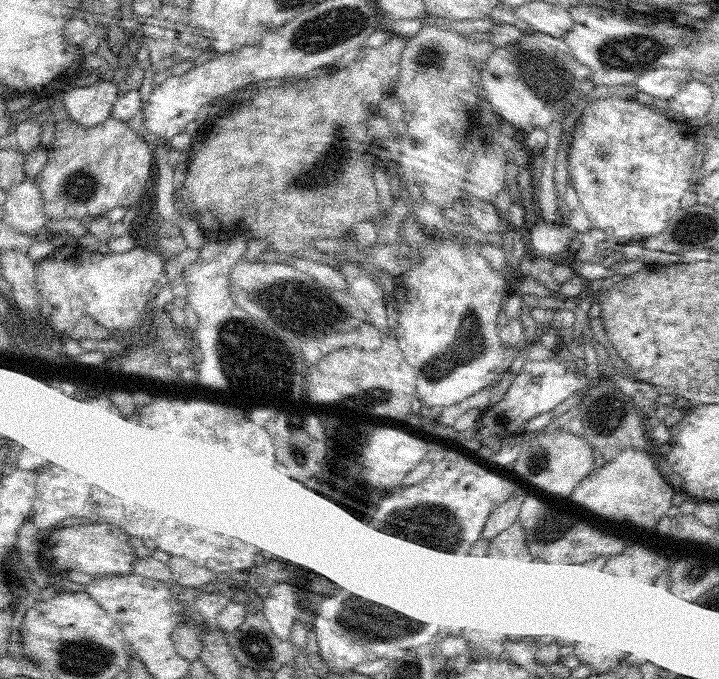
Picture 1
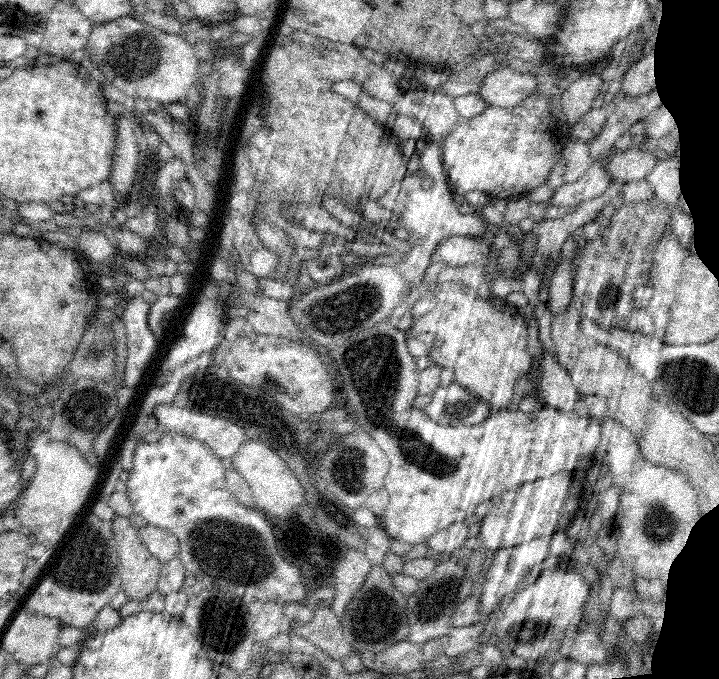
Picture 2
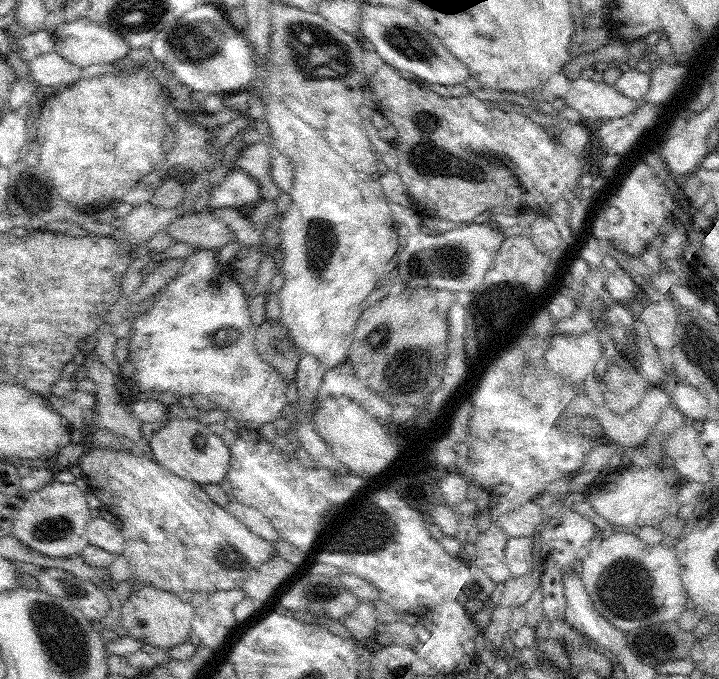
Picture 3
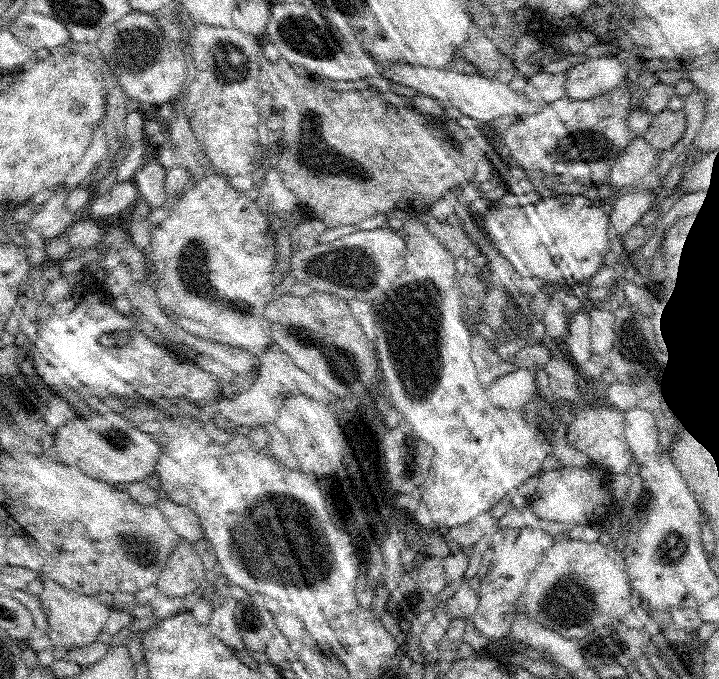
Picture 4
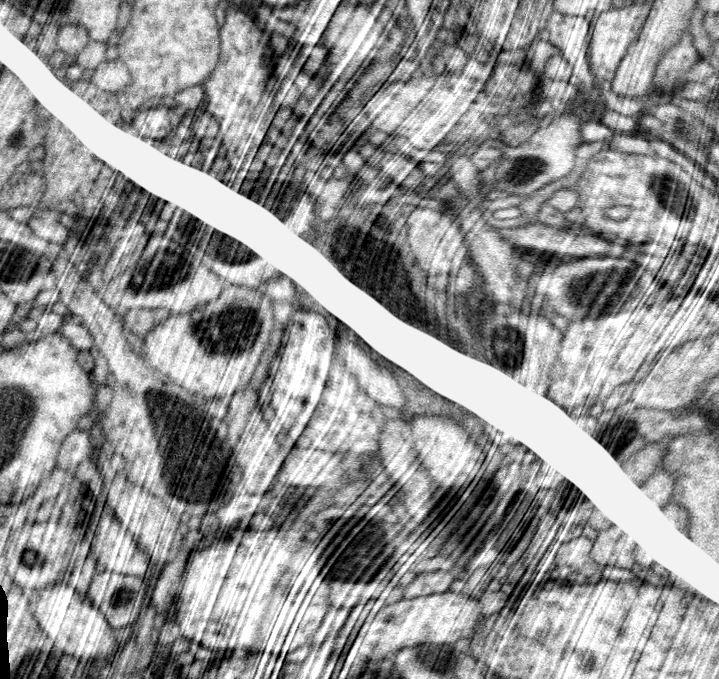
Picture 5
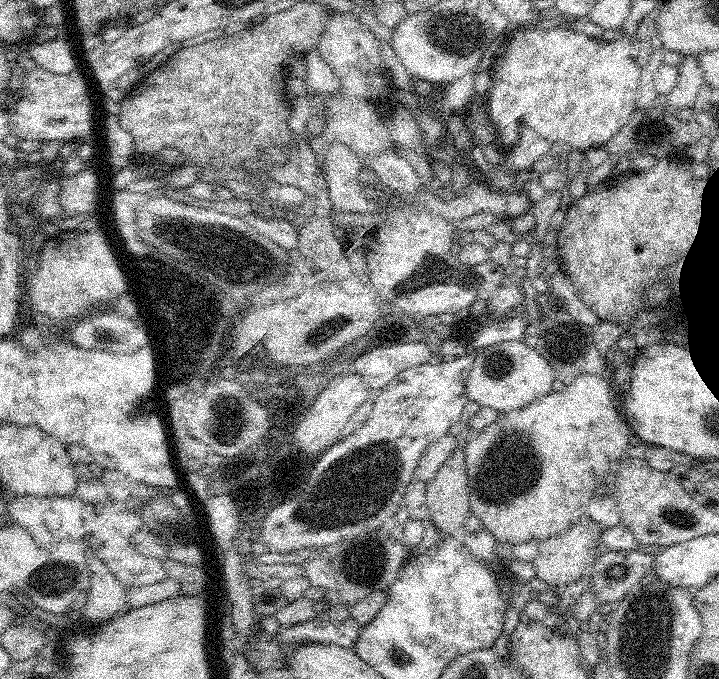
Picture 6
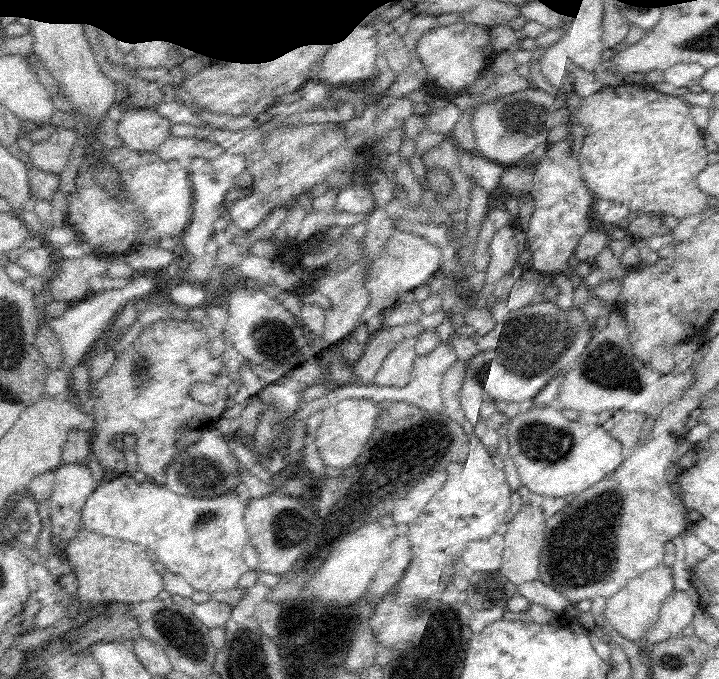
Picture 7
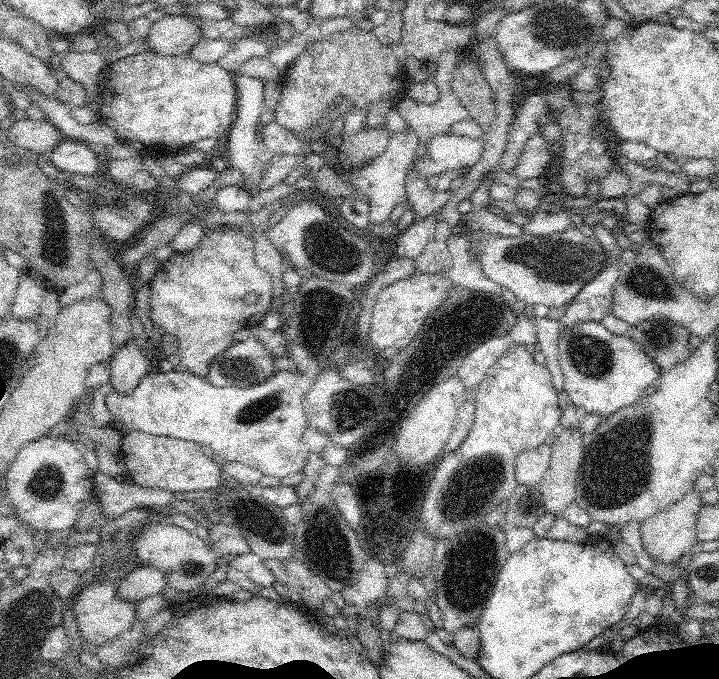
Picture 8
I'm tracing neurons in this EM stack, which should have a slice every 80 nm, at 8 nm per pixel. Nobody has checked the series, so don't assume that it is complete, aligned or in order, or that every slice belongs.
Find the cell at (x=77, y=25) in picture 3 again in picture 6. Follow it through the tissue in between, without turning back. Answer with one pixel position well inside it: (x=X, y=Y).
(x=575, y=4)

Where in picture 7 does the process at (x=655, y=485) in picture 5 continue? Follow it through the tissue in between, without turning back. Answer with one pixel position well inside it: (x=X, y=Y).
(x=119, y=666)

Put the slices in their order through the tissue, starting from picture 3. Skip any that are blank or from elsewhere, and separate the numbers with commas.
3, 4, 1, 6, 2, 8, 7, 5

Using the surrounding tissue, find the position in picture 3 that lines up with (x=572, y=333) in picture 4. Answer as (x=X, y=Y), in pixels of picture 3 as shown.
(x=640, y=293)

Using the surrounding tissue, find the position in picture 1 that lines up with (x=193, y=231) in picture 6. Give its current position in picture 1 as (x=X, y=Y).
(x=260, y=287)

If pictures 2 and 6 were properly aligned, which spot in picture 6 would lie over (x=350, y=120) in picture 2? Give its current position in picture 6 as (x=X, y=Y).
(x=175, y=67)

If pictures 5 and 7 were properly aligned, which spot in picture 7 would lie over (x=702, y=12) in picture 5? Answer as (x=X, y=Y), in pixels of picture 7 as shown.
(x=69, y=163)

